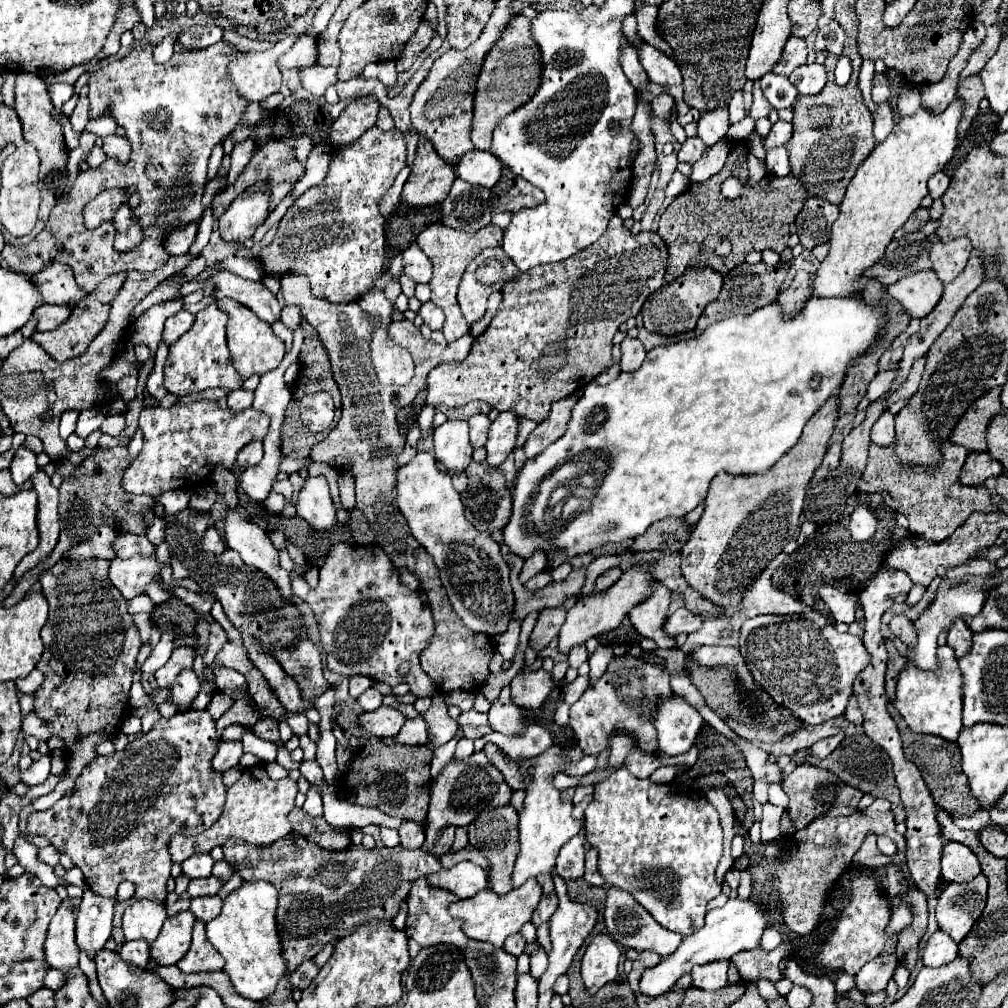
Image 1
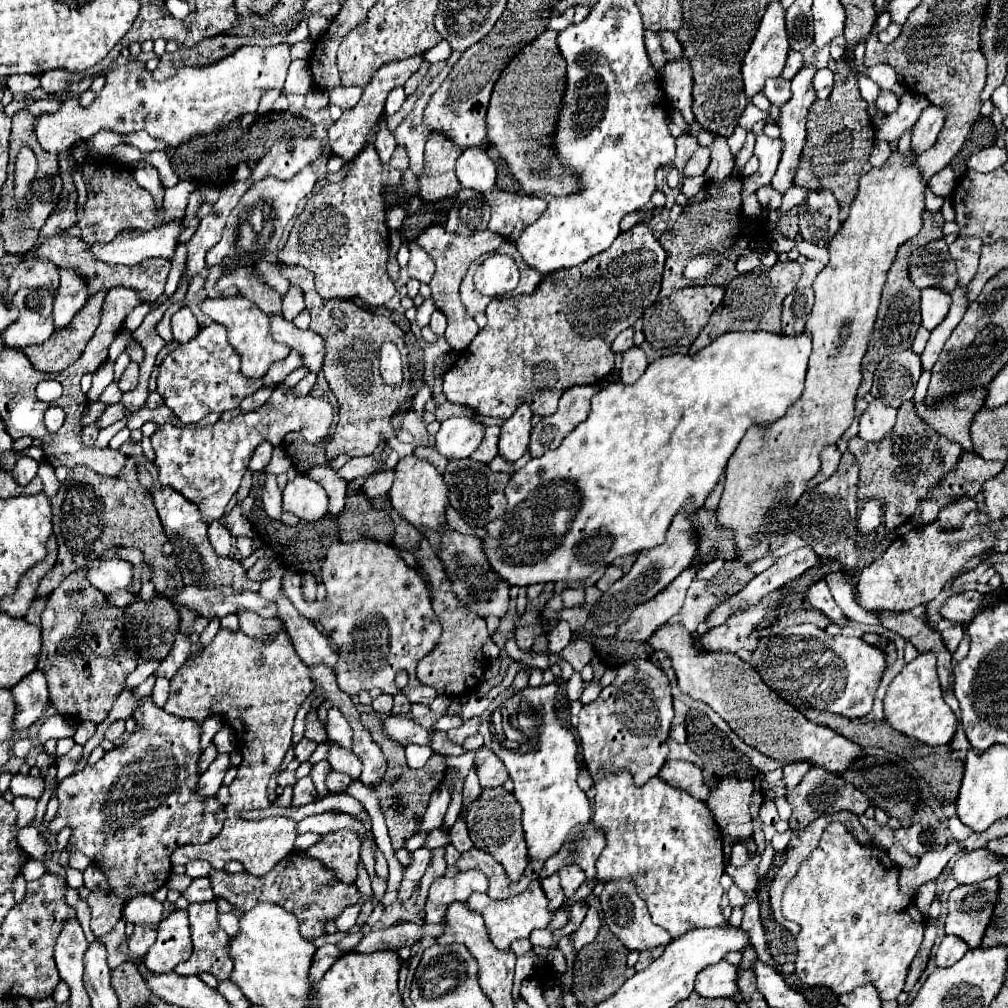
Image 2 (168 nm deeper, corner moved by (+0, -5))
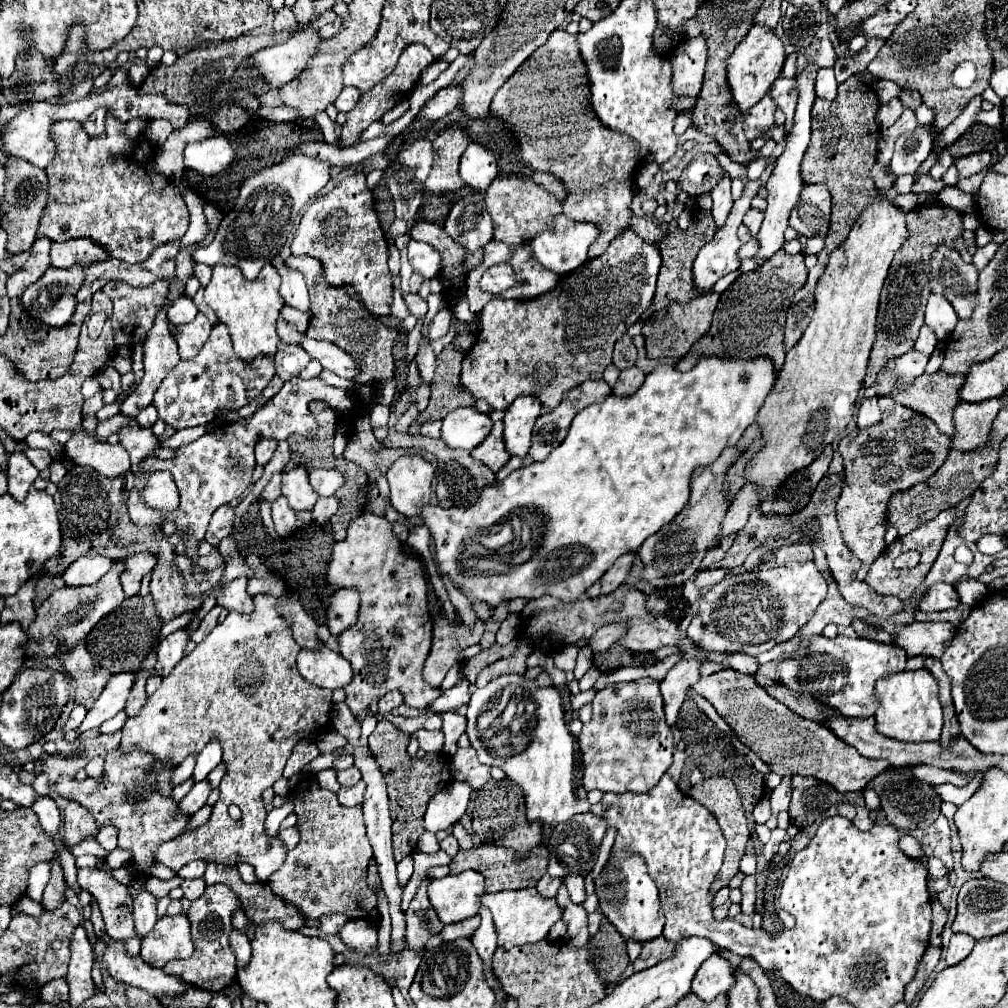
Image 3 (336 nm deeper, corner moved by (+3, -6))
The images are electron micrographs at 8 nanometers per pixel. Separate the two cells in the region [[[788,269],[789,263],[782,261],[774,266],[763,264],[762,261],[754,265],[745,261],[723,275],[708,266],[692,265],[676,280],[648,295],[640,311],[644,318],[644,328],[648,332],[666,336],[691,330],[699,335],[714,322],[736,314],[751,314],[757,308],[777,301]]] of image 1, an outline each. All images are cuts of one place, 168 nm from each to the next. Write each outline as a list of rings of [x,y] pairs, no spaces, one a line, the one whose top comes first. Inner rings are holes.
[[[746,261],[743,264],[738,264],[733,270],[723,275],[723,286],[718,293],[718,297],[705,306],[696,324],[695,334],[702,334],[714,322],[720,322],[736,314],[751,314],[757,308],[762,308],[765,304],[777,301],[778,292],[784,287],[787,276],[786,270],[788,269],[789,263],[782,261],[774,266],[763,264],[762,261],[754,265]]]
[[[692,265],[684,274],[655,290],[644,302],[641,315],[648,332],[666,336],[678,335],[696,329],[705,306],[713,302],[723,286],[723,274],[708,266]]]

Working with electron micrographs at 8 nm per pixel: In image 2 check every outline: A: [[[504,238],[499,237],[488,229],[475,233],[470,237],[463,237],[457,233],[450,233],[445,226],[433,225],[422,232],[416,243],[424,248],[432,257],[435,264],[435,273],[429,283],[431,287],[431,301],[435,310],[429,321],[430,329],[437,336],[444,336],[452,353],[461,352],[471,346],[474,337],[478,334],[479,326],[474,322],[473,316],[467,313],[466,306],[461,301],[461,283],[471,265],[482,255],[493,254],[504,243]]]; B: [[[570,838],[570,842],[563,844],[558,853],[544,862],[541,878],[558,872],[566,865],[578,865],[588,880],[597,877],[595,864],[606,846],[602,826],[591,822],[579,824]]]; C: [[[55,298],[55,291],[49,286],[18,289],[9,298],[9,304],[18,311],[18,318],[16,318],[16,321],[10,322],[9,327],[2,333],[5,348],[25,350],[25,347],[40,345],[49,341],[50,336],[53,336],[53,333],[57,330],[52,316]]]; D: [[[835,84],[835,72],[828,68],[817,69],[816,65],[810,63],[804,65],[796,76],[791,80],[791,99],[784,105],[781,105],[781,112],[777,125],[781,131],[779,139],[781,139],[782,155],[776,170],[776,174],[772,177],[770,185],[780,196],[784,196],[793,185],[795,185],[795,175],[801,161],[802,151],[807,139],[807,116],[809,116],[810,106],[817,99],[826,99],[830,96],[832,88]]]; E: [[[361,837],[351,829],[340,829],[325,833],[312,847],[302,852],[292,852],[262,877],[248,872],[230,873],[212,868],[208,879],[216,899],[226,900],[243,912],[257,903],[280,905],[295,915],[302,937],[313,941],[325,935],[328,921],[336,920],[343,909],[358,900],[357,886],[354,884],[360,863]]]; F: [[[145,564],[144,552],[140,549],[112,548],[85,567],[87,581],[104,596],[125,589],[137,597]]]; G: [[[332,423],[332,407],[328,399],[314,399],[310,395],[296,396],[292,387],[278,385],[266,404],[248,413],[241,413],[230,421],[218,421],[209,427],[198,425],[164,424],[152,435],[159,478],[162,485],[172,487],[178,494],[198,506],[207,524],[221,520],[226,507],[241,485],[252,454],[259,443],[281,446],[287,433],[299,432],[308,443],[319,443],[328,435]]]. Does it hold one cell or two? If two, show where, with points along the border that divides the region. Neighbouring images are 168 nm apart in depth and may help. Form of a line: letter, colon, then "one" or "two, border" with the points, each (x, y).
A: two, border (435, 310), (438, 309), (446, 319), (444, 335)
B: one
C: one
D: two, border (817, 69), (812, 77), (813, 89), (817, 98)
E: two, border (299, 852), (310, 858), (317, 859), (338, 880), (353, 884)
F: two, border (100, 558), (119, 557), (130, 564), (132, 575), (130, 577), (129, 590)
G: one

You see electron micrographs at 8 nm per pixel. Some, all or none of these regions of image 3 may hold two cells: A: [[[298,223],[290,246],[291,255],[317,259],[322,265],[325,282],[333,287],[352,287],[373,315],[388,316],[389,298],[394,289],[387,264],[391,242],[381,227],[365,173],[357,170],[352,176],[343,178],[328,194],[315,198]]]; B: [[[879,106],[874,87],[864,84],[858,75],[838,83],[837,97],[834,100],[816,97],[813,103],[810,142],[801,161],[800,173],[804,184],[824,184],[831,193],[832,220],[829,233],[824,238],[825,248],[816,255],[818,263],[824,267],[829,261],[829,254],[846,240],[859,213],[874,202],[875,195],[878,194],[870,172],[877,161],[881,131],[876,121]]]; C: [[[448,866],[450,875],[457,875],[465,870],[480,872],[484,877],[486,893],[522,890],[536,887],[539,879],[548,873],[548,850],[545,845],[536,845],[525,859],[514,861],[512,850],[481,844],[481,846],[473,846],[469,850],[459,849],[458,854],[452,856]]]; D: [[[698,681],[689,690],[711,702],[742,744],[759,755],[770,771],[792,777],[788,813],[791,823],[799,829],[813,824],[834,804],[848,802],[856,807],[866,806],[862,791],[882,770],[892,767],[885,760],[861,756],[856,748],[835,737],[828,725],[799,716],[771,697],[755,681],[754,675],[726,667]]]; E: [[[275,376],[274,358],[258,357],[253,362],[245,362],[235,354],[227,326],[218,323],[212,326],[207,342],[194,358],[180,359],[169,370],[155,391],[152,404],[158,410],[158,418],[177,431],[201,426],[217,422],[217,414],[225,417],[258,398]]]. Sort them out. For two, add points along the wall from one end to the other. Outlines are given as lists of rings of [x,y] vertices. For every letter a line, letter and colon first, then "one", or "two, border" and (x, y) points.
A: one
B: one
C: one
D: two, border (792, 777), (797, 773), (811, 775), (829, 782), (838, 791), (861, 791)
E: one

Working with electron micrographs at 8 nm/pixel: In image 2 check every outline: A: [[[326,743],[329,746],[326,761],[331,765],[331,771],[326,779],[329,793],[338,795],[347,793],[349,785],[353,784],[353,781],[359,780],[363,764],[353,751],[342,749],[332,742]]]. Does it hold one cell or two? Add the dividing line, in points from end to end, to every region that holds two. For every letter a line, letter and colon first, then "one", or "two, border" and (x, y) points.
A: two, border (331, 770), (345, 772), (355, 779)

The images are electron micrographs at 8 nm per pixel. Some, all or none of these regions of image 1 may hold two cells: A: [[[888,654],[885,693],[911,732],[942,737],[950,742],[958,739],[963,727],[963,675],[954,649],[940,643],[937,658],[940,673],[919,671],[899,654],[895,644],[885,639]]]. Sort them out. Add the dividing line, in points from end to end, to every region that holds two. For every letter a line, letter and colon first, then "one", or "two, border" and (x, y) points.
A: two, border (907, 663), (898, 674), (893, 702)

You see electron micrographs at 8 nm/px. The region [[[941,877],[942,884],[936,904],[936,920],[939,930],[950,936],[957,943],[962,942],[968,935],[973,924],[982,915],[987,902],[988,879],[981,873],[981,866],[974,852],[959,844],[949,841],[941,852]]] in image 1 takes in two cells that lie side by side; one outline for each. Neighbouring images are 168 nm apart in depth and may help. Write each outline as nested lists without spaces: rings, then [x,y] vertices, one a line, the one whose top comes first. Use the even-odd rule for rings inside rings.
[[[947,842],[941,852],[942,882],[970,882],[978,874],[981,866],[974,852],[959,842]]]
[[[981,873],[970,882],[944,882],[940,889],[935,907],[939,930],[962,942],[984,911],[988,879]]]

